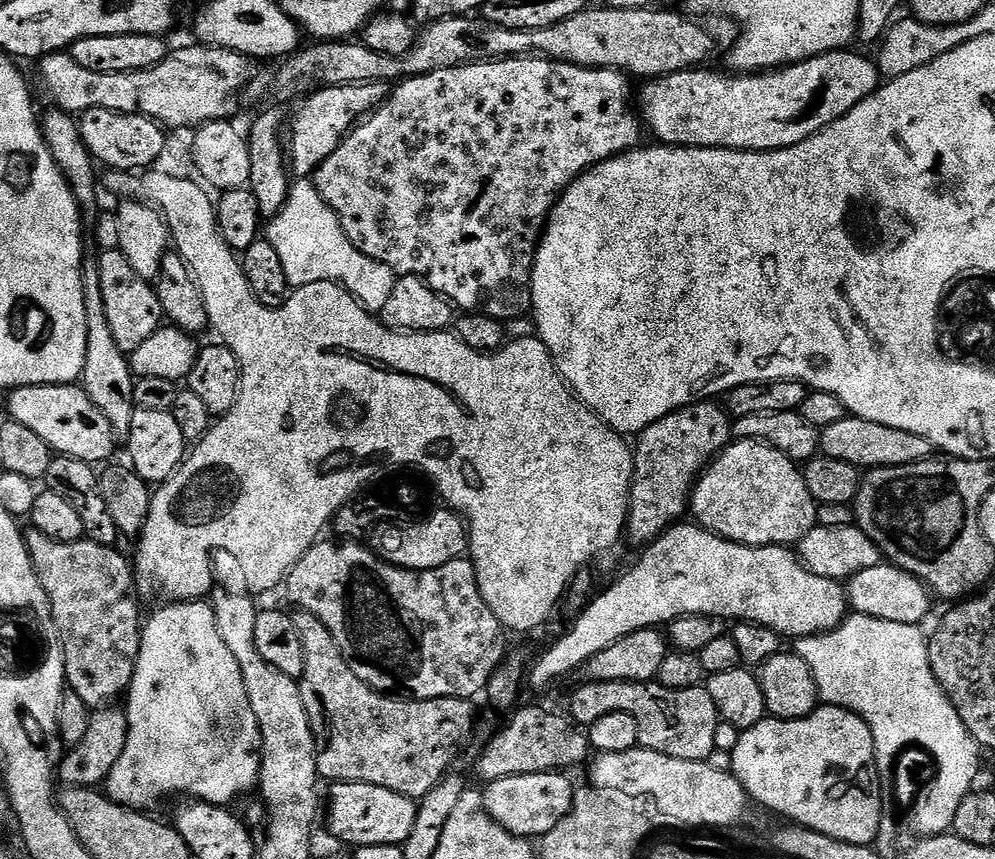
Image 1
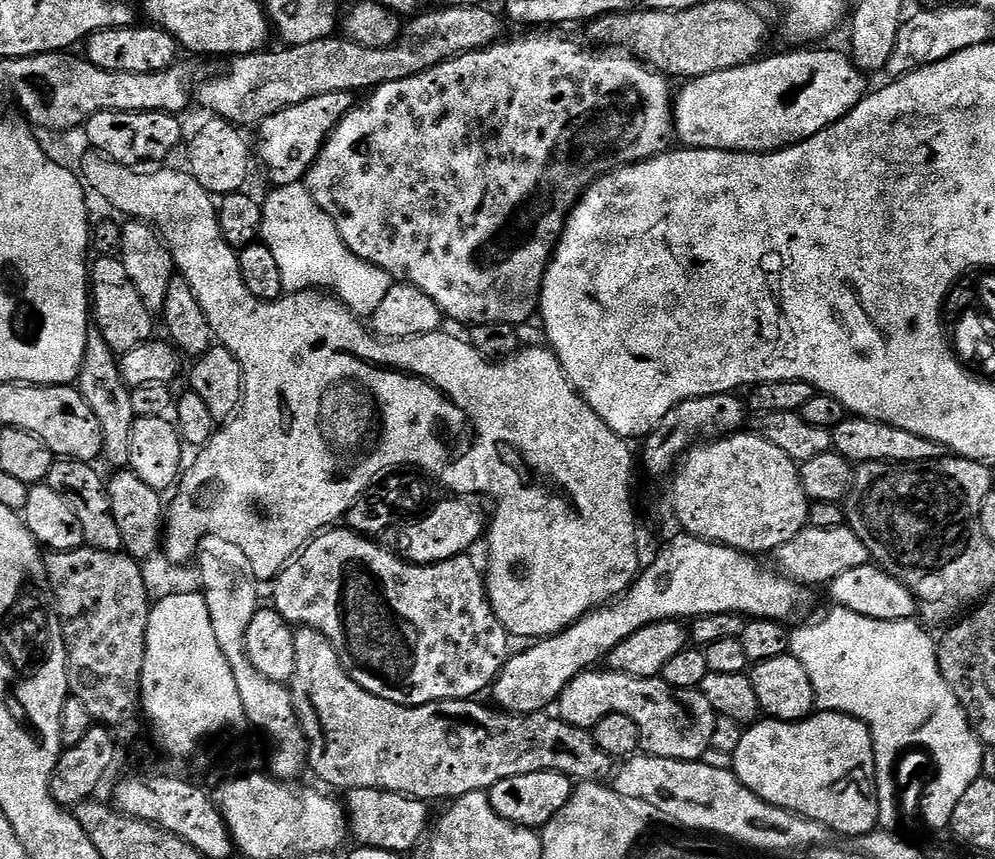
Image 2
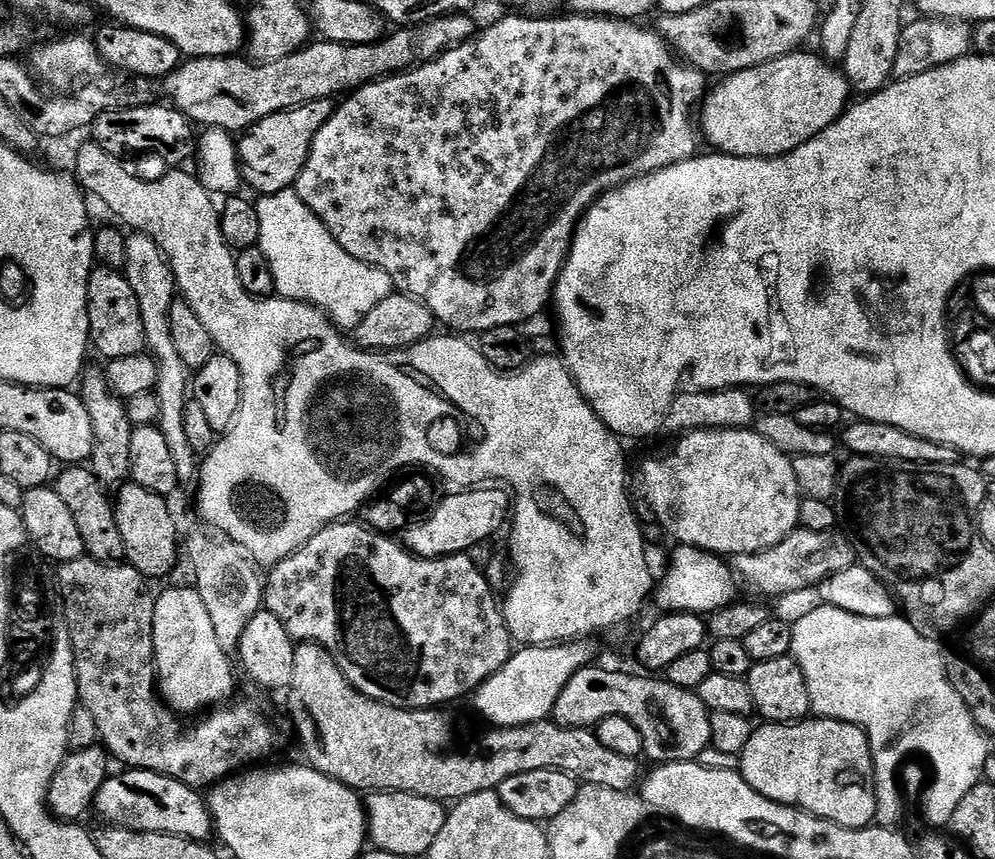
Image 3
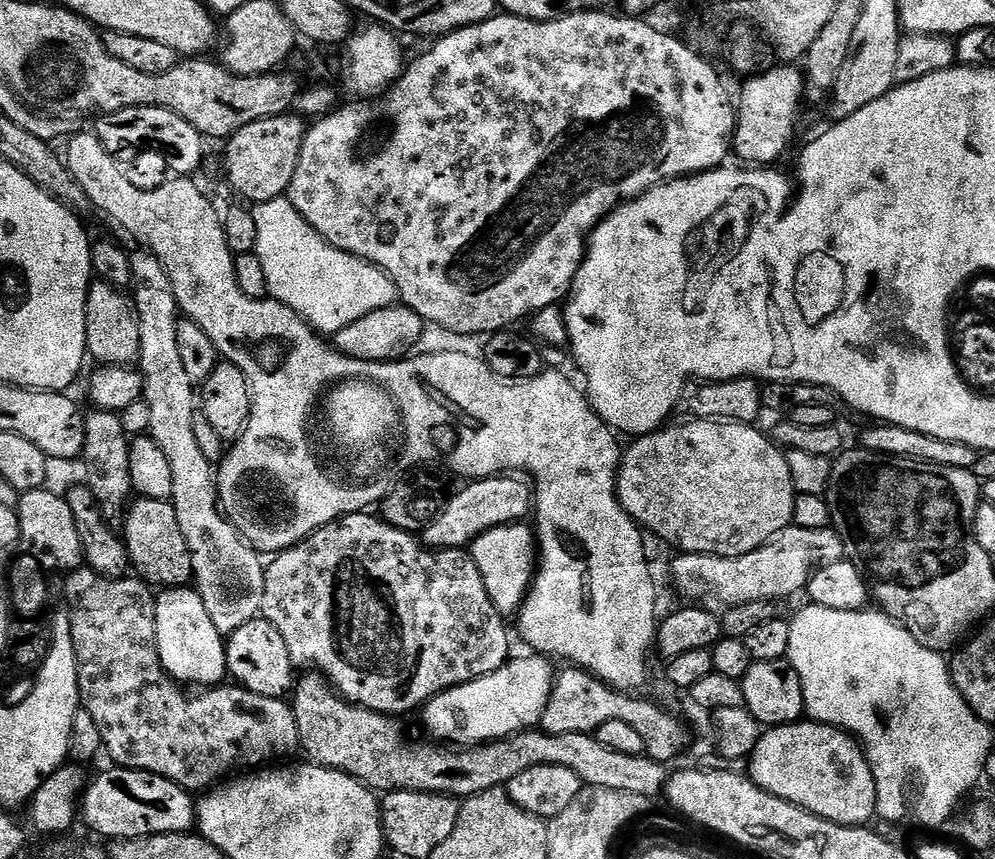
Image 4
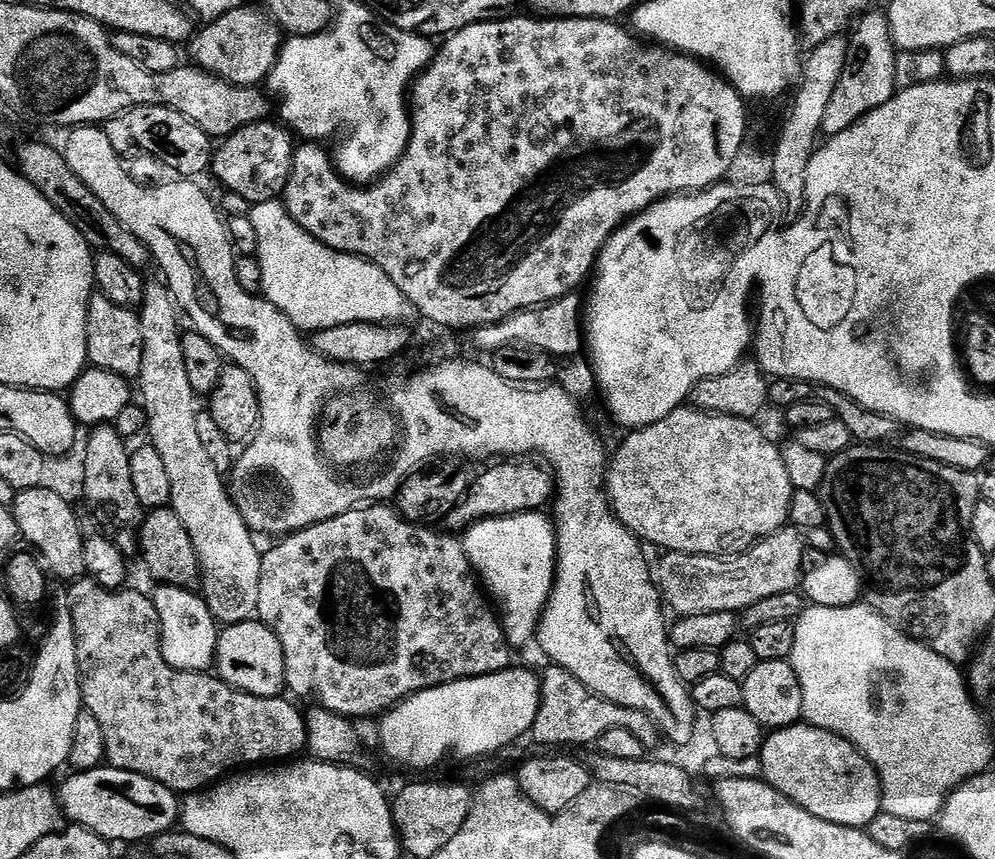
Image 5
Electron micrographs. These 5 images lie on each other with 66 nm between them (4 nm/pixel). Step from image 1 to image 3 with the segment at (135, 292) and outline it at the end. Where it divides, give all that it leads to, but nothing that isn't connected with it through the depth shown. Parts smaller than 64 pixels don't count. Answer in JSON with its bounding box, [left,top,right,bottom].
[88,267,145,361]

